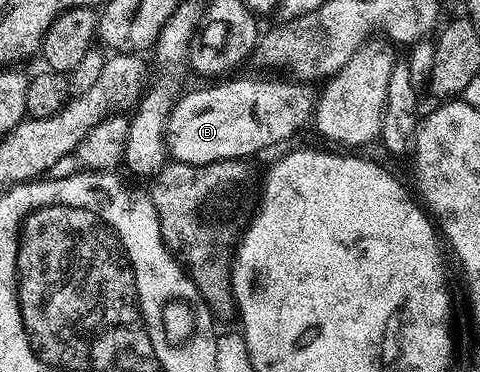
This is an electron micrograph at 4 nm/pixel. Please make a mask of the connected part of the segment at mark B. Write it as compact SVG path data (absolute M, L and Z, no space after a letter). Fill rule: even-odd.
M236 77L221 80L219 83L208 83L205 89L192 89L185 97L181 96L176 102L175 108L172 109L172 115L168 120L168 152L175 160L186 163L187 165L209 165L215 161L239 161L241 159L249 159L255 153L260 153L263 149L272 149L275 145L280 145L283 141L288 141L304 124L311 122L314 117L314 110L318 100L317 90L312 90L308 83L296 81L279 81L276 77Z

